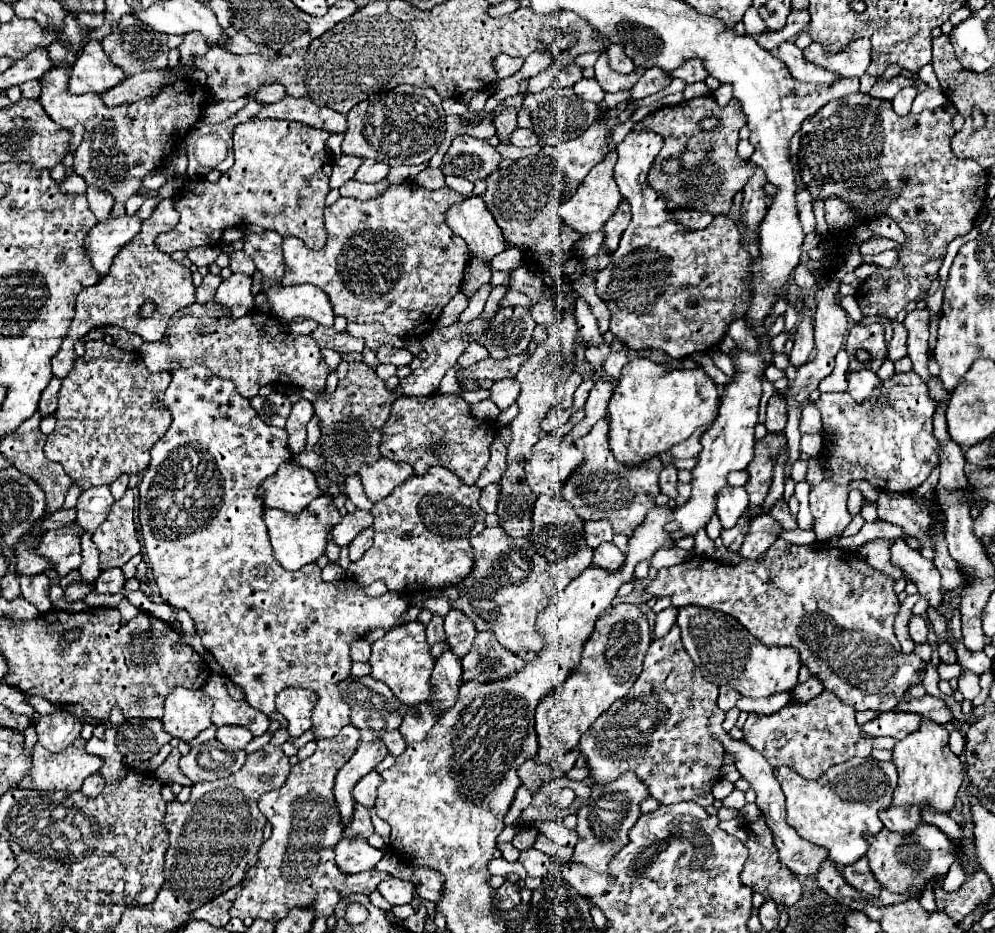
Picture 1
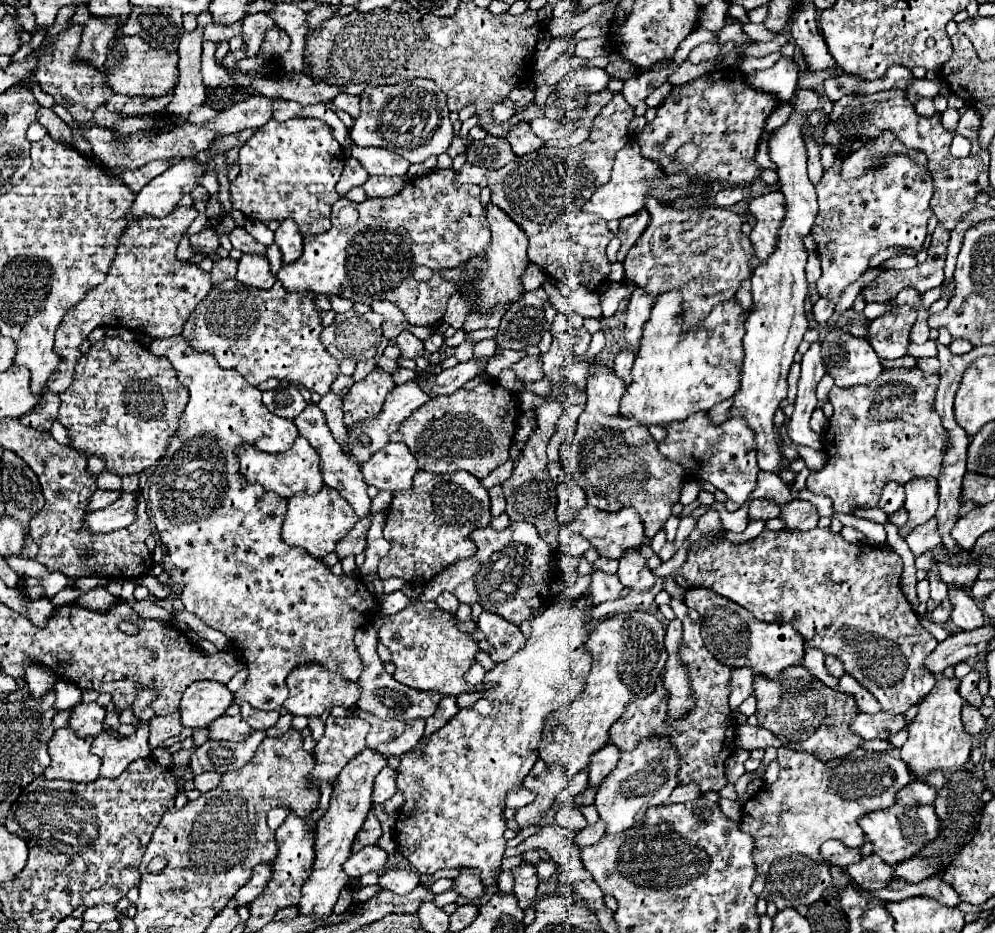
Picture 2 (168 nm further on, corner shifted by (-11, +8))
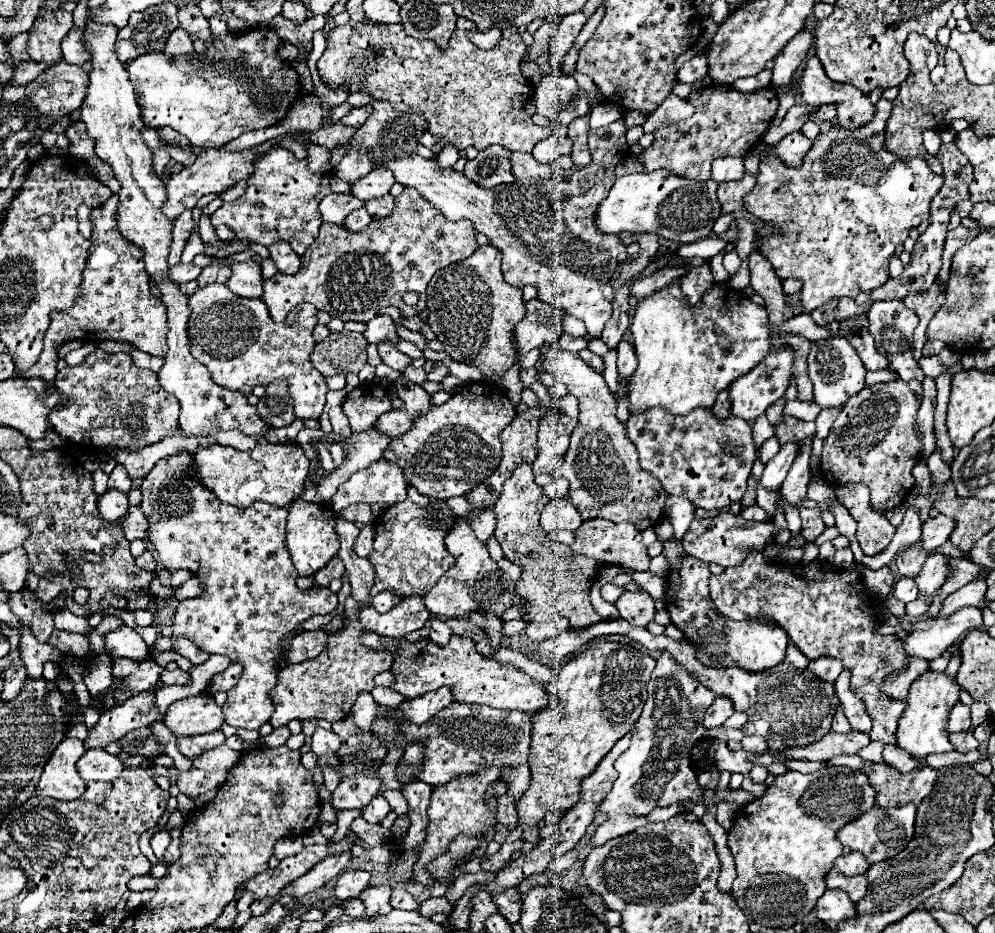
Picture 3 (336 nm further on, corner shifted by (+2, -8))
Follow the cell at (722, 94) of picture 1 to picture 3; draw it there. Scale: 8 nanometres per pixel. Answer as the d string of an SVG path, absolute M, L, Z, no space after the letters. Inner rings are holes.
M805 26L793 40L789 40L789 44L785 44L783 52L775 56L773 86L791 84L795 70L807 60L807 54L811 48L813 48L813 32Z

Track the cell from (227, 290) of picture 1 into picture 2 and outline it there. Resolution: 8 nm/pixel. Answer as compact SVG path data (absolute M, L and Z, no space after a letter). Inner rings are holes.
M244 254L238 260L236 280L246 286L254 286L254 288L262 288L262 290L272 288L272 284L276 282L276 278L270 274L268 258L256 256L256 254Z

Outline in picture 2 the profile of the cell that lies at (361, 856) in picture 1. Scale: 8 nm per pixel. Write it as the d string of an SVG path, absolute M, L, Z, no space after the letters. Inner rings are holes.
M366 846L360 852L354 852L346 864L344 864L344 872L348 876L362 876L368 874L372 870L382 870L386 866L388 854L386 850L382 850L380 846Z

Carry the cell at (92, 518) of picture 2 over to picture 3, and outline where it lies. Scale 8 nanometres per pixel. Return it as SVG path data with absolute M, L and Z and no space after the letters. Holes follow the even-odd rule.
M139 506L129 508L127 516L119 524L121 524L127 540L135 540L135 538L145 540L145 542L149 540L149 522L145 520L145 516L143 516Z

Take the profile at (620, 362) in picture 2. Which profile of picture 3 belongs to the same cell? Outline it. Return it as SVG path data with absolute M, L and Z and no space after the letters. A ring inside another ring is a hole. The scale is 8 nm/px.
M621 340L617 346L617 370L621 376L631 376L637 368L637 354L633 352L633 344L629 340Z

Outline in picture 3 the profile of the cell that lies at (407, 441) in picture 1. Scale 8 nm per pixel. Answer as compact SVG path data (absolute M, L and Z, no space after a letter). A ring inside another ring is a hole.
M485 382L485 394L475 396L475 398L471 398L469 388L463 386L445 404L433 406L421 418L417 416L417 420L409 432L405 432L399 440L389 442L383 458L387 462L401 466L407 484L417 488L417 492L421 492L425 496L439 498L439 500L447 500L451 496L463 496L463 494L471 492L477 484L481 484L487 476L491 476L495 472L495 468L499 466L499 460L501 460L499 434L515 418L515 414L517 414L515 406L505 396L505 390L501 386L497 386L495 382Z

